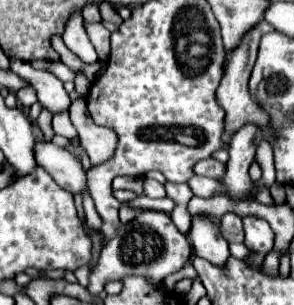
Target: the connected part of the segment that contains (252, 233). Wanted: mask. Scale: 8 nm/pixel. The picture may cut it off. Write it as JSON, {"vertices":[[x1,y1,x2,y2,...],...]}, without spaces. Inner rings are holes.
{"vertices":[[244,217,244,245,254,251,252,257,246,259,246,263,252,263,252,267,260,267,264,257,272,251,274,247,274,231,270,229,266,219,260,217]]}

